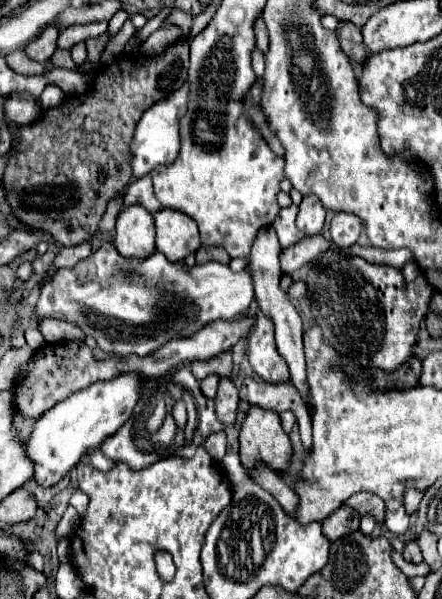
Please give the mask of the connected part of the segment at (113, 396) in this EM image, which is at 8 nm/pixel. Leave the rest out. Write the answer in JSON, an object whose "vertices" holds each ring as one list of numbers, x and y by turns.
{"vertices":[[121,374,111,380,99,380,83,390,71,392,67,398,59,400,51,410,43,412,29,438,25,440,25,454,33,462,33,480,43,486,55,486,73,466,77,466,93,448,99,448,105,438,109,438,121,424,131,416,133,406,139,400,141,382,135,374]]}

